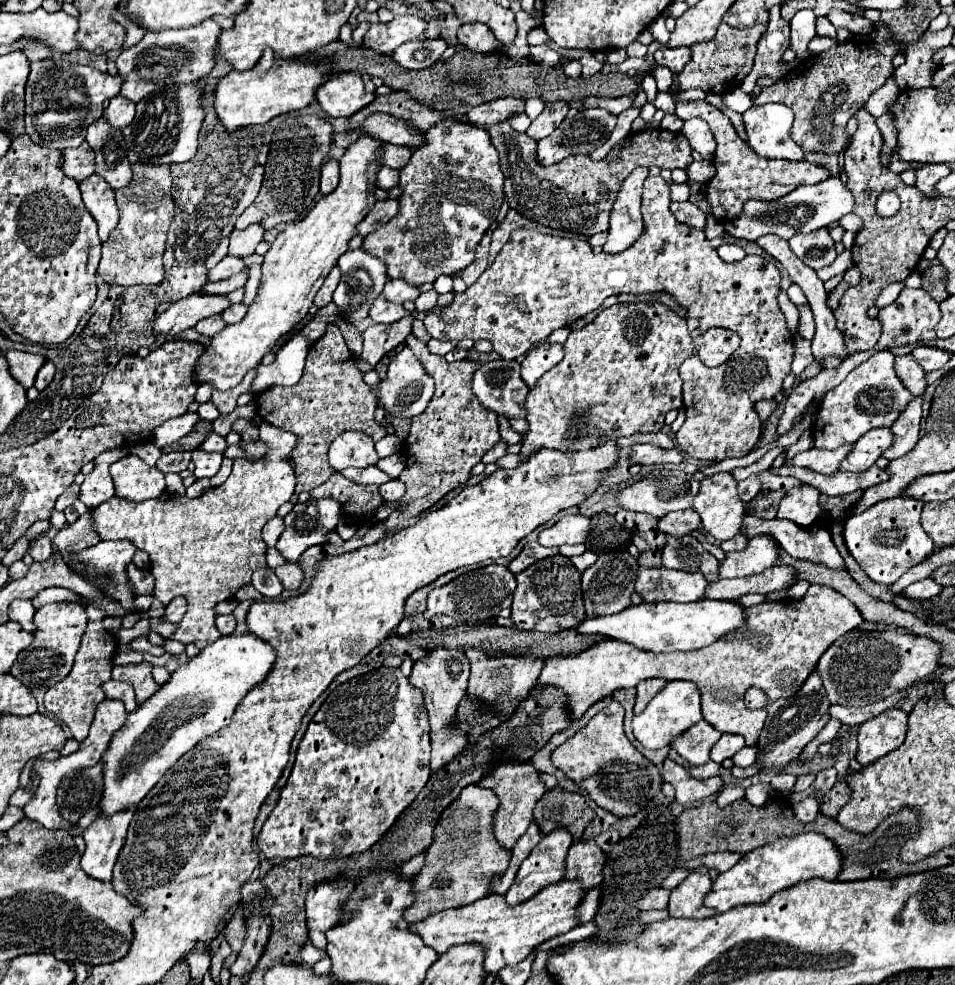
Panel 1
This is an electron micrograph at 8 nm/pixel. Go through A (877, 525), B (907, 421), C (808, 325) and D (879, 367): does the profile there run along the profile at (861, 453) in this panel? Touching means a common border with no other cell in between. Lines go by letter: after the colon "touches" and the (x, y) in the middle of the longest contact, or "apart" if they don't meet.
A: apart
B: touches (890, 442)
C: apart
D: touches (870, 430)

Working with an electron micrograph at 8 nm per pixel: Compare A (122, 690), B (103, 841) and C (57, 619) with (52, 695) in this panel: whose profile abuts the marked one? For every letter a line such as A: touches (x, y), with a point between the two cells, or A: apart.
A: touches (103, 689)
B: apart
C: touches (74, 658)

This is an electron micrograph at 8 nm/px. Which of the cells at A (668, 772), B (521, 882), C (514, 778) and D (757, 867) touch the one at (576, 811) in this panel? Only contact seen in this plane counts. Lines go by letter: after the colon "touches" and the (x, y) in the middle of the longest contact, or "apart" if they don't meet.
A: apart
B: touches (562, 827)
C: touches (535, 805)
D: apart

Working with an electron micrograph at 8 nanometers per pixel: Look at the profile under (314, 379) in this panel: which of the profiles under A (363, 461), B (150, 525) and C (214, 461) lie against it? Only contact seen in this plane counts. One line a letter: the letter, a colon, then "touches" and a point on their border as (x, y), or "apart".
A: touches (338, 436)
B: touches (284, 430)
C: apart

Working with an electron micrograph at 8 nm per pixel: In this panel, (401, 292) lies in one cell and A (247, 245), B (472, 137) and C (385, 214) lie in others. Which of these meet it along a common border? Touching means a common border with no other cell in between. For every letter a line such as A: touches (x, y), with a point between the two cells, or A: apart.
A: apart
B: touches (404, 280)
C: apart

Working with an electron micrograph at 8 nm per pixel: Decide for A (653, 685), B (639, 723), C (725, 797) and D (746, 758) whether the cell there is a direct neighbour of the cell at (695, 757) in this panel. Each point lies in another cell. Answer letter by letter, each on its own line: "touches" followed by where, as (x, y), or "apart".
A: apart
B: touches (685, 731)
C: apart
D: apart

